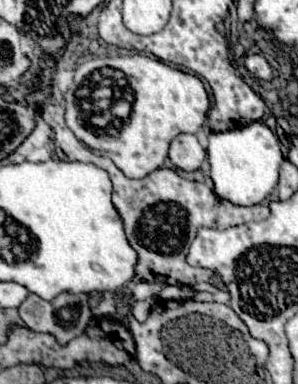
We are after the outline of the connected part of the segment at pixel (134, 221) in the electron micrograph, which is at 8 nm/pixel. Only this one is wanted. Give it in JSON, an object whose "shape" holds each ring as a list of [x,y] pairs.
{"shape":[[[45,104],[41,108],[41,118],[53,128],[55,132],[55,152],[59,160],[77,160],[77,162],[89,162],[99,168],[103,168],[111,182],[113,182],[113,204],[123,216],[125,234],[131,242],[131,246],[139,254],[139,266],[135,274],[135,282],[167,282],[167,284],[195,284],[195,282],[207,282],[213,274],[211,270],[193,268],[185,262],[187,250],[191,240],[195,238],[197,226],[207,228],[227,228],[249,220],[263,220],[267,218],[269,210],[263,204],[257,206],[235,206],[229,200],[221,200],[211,186],[201,182],[191,182],[181,178],[175,170],[159,168],[153,174],[145,176],[143,180],[131,180],[127,178],[109,158],[95,156],[89,148],[85,148],[77,138],[67,130],[63,108],[55,104]]]}

